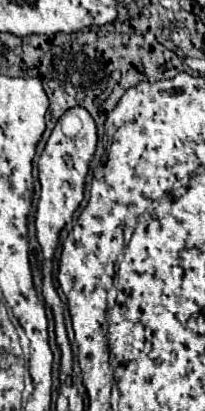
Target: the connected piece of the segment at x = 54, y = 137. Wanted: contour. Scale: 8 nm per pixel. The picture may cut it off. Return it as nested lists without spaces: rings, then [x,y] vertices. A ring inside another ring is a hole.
[[[72,107],[68,113],[78,115],[82,121],[82,127],[76,135],[68,137],[62,133],[62,121],[56,123],[42,155],[38,161],[38,171],[40,171],[40,183],[42,183],[42,193],[40,193],[40,201],[38,201],[38,209],[36,209],[36,237],[38,243],[44,253],[44,263],[42,263],[42,295],[44,301],[52,313],[54,313],[55,335],[56,341],[61,352],[60,369],[62,377],[70,376],[73,366],[73,353],[66,335],[66,327],[64,327],[64,304],[60,301],[54,285],[52,285],[52,257],[58,245],[58,235],[64,229],[66,223],[72,221],[72,216],[84,199],[84,181],[88,175],[88,165],[90,159],[94,157],[96,151],[96,123],[90,117],[90,113],[84,107]]]

